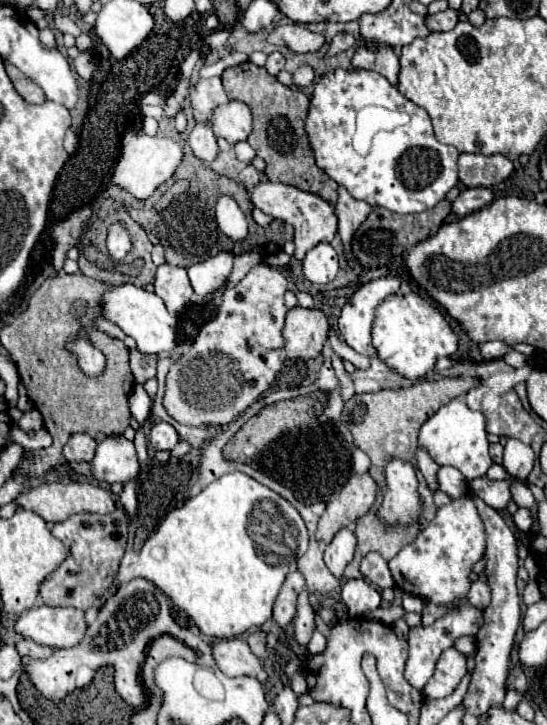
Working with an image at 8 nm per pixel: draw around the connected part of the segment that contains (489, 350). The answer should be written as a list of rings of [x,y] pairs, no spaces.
[[[482,342],[482,344],[478,344],[478,350],[484,360],[496,360],[496,358],[502,358],[504,354],[508,354],[512,348],[504,342]]]

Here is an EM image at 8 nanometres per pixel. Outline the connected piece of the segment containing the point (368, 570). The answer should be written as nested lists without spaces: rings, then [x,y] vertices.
[[[370,552],[364,556],[360,564],[360,572],[380,588],[394,588],[394,580],[392,580],[388,562],[378,552]]]

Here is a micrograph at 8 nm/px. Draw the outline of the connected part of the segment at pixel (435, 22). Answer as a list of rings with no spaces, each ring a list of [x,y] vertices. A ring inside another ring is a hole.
[[[446,8],[444,12],[428,14],[424,20],[426,20],[426,26],[432,32],[436,32],[436,30],[452,30],[452,26],[458,22],[458,12],[454,8]]]

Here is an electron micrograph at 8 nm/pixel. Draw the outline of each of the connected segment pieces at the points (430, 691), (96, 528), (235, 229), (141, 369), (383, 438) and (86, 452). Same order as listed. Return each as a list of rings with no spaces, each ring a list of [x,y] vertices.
[[[452,646],[450,650],[442,652],[436,664],[436,672],[424,686],[422,694],[426,698],[444,698],[454,692],[464,674],[466,674],[466,656]]]
[[[116,506],[116,510],[110,514],[80,512],[72,514],[64,522],[52,524],[50,532],[64,542],[64,546],[68,548],[68,558],[44,578],[40,586],[40,598],[48,606],[74,606],[86,610],[112,586],[112,580],[126,550],[128,516],[120,506]]]
[[[220,196],[216,202],[216,224],[226,238],[241,241],[248,234],[248,221],[234,198]]]
[[[130,350],[130,368],[138,384],[144,384],[146,380],[156,376],[156,364],[158,364],[156,354],[142,354],[138,350]]]
[[[440,378],[440,380],[420,380],[410,388],[398,388],[398,390],[380,390],[372,394],[356,394],[352,396],[342,410],[342,424],[352,432],[354,444],[360,446],[372,460],[370,474],[378,482],[378,498],[374,504],[374,512],[382,504],[382,494],[386,490],[386,476],[384,466],[390,458],[402,458],[404,462],[410,462],[416,466],[416,450],[418,450],[418,430],[420,426],[438,412],[446,402],[450,402],[456,396],[466,394],[470,388],[476,388],[480,384],[478,378]]]
[[[74,434],[70,442],[64,446],[64,456],[68,460],[86,460],[90,462],[94,458],[96,442],[88,434]]]

